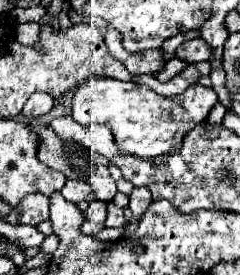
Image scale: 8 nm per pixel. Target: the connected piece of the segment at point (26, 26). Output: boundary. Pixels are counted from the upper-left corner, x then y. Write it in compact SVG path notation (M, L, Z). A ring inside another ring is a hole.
M20 23L16 25L16 39L22 45L34 45L38 41L38 31L40 31L38 23Z

